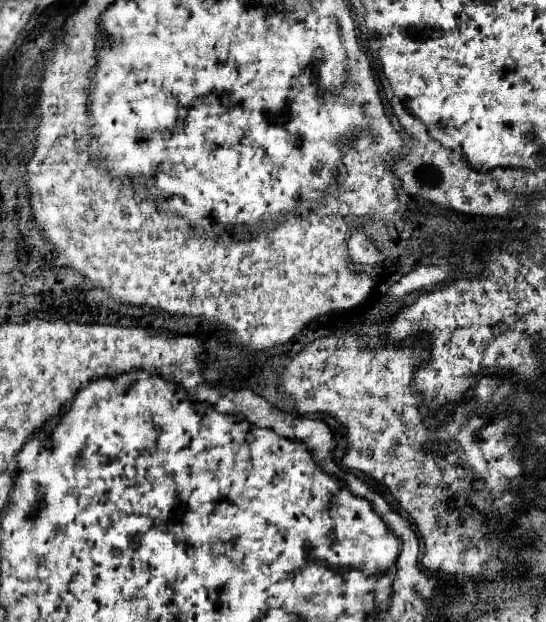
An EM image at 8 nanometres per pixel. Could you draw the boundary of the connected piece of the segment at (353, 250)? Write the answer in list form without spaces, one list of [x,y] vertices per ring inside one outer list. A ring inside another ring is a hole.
[[[355,231],[351,237],[349,237],[349,255],[355,263],[361,263],[361,265],[379,265],[383,259],[377,251],[377,247],[359,231]]]

